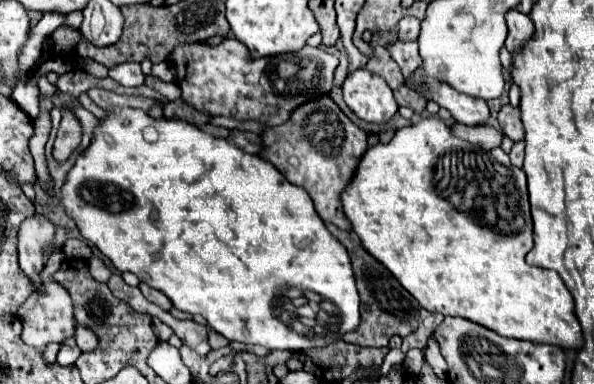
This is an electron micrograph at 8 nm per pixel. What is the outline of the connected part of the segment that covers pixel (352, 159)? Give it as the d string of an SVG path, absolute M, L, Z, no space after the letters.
M321 96L299 106L291 114L289 122L267 128L263 134L263 144L263 158L269 160L291 184L307 190L319 218L351 232L351 222L341 206L341 194L351 182L351 176L367 150L365 132L359 130L329 96Z

